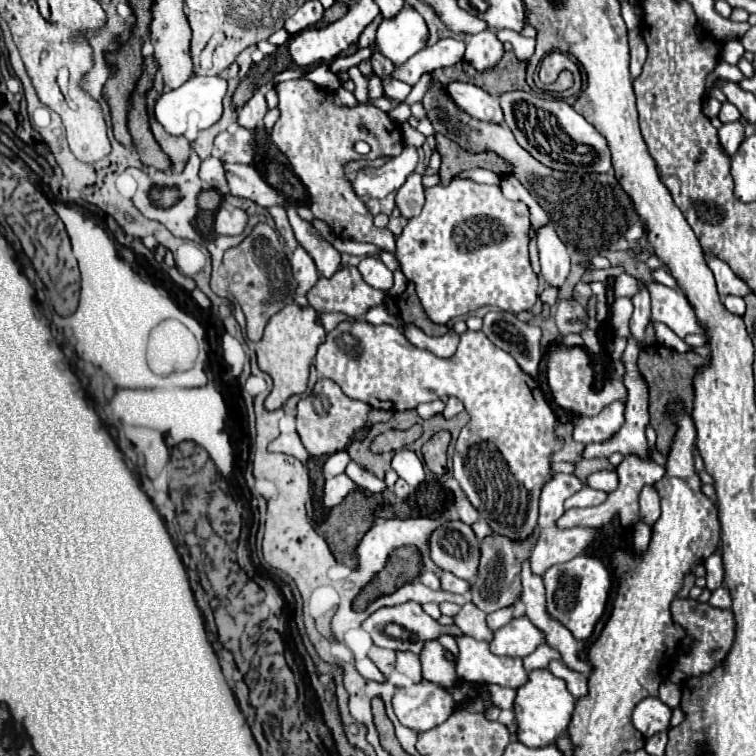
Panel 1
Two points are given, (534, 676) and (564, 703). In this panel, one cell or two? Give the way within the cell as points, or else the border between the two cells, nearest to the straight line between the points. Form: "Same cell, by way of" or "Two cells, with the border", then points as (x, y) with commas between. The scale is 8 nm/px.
Same cell, by way of (547, 696)

